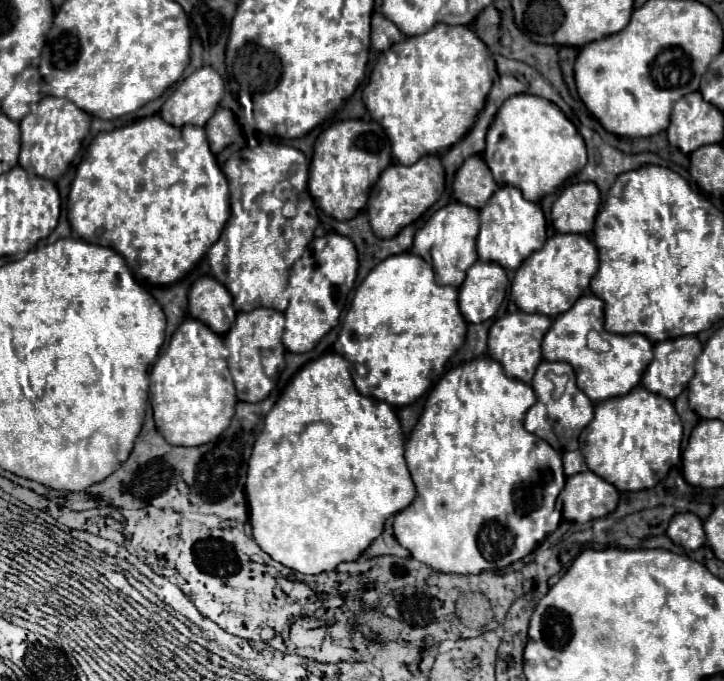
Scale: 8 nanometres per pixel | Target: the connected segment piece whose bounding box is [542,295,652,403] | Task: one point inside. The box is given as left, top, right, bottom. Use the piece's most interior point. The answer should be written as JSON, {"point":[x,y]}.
{"point":[606,365]}

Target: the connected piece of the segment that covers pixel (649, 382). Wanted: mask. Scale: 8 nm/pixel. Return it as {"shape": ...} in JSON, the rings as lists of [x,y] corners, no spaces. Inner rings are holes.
{"shape":[[[694,335],[656,343],[654,359],[642,377],[642,385],[666,399],[676,399],[694,377],[694,363],[700,351],[702,345]]]}

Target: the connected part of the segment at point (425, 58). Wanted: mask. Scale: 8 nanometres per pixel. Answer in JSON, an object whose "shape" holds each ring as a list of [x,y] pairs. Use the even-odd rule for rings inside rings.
{"shape":[[[438,23],[432,31],[406,37],[398,45],[382,51],[368,85],[364,87],[364,103],[374,121],[378,121],[392,143],[392,157],[402,165],[412,165],[424,155],[438,155],[462,139],[474,125],[478,111],[484,107],[486,95],[499,75],[496,64],[484,41],[464,25]]]}

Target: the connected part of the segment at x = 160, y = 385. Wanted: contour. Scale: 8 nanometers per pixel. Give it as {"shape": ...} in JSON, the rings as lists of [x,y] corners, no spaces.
{"shape":[[[186,319],[172,335],[168,349],[154,363],[150,373],[150,393],[156,429],[170,445],[196,447],[214,441],[234,415],[236,389],[228,367],[230,351],[224,335],[216,335],[202,321]]]}

